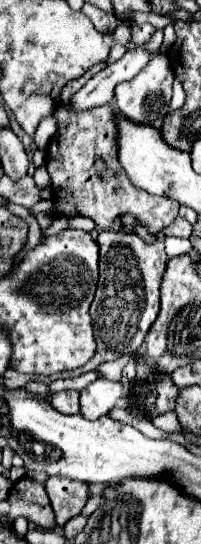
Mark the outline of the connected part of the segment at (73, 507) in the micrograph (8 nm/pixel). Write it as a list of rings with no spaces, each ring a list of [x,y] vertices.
[[[50,477],[46,483],[46,493],[50,497],[52,509],[56,513],[56,523],[62,527],[68,519],[78,515],[88,501],[88,485],[72,479]]]

